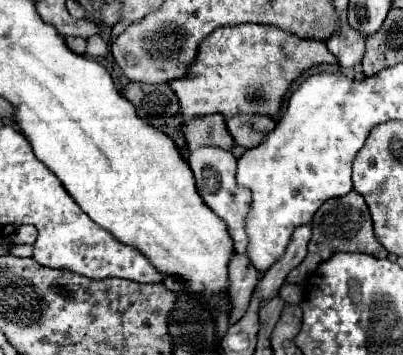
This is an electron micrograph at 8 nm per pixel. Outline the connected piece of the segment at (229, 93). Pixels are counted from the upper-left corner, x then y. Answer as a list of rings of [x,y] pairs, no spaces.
[[[241,24],[241,26],[229,26],[229,28],[217,28],[211,36],[207,36],[199,44],[199,54],[195,62],[191,64],[189,72],[181,80],[169,82],[173,92],[177,94],[181,102],[181,114],[187,118],[193,116],[207,116],[207,114],[223,114],[225,118],[231,118],[235,114],[267,114],[275,116],[279,112],[281,100],[291,86],[291,82],[313,64],[331,64],[335,62],[335,56],[327,50],[325,42],[319,40],[303,40],[289,32],[283,32],[275,26],[265,24]]]

